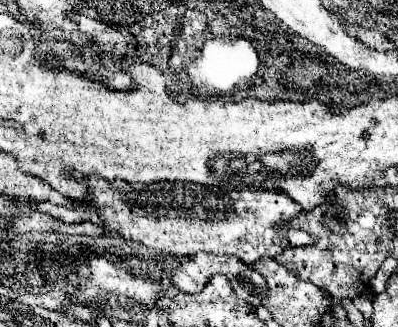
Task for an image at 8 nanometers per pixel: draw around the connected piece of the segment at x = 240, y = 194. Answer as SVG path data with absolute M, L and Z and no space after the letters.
M91 175L89 177L89 187L91 187L91 209L65 209L65 207L57 207L57 205L49 205L49 203L41 203L39 209L45 213L51 213L53 217L65 221L65 223L77 223L77 221L91 221L97 223L101 227L107 227L109 231L121 231L123 237L135 241L135 243L143 243L147 247L153 247L161 253L169 253L169 255L177 255L177 257L187 257L187 255L195 255L199 251L207 251L207 253L215 253L215 255L237 255L239 259L243 259L245 263L253 265L259 257L265 255L277 255L283 247L287 245L309 245L313 243L313 239L309 239L307 233L299 231L299 229L291 229L289 237L281 235L277 231L277 227L281 223L291 221L293 215L301 213L301 207L297 207L297 203L293 203L293 199L289 199L285 193L281 191L235 191L235 189L219 189L219 187L201 187L195 183L151 183L151 185L131 185L125 183L121 179L115 181L105 181L99 175Z

